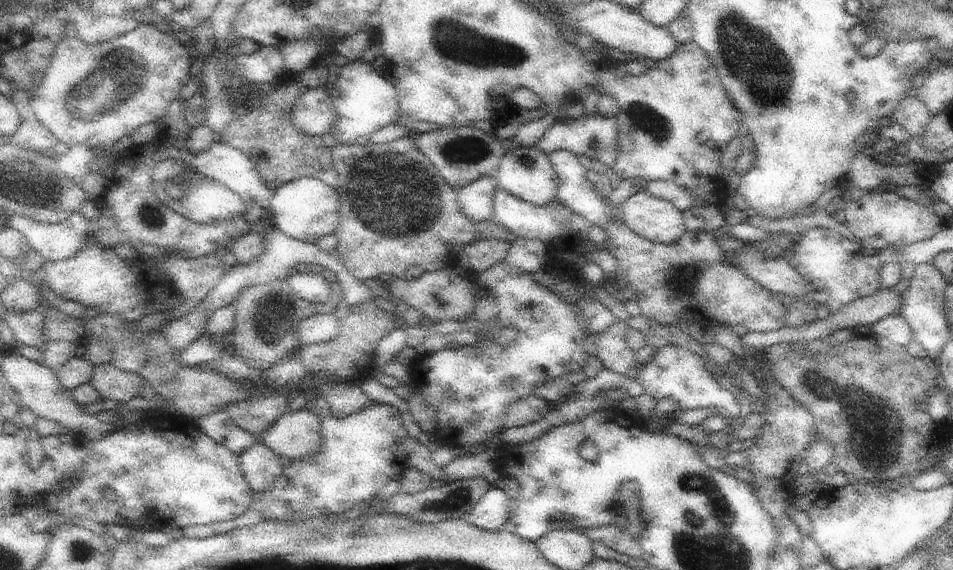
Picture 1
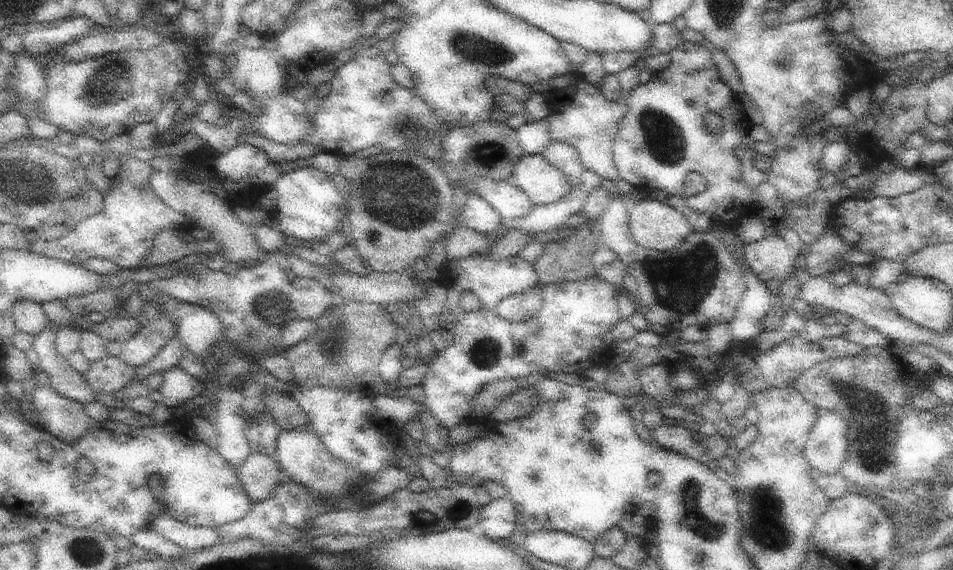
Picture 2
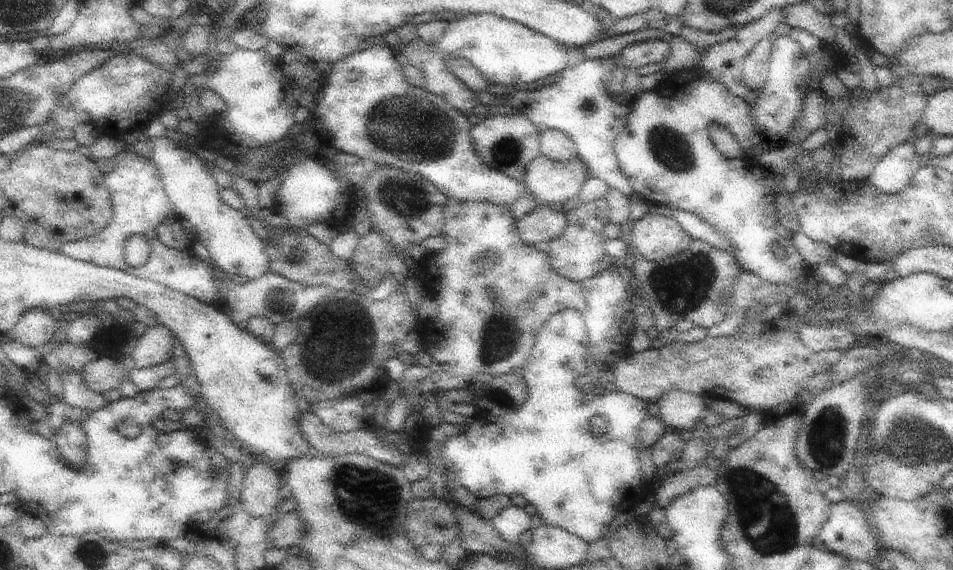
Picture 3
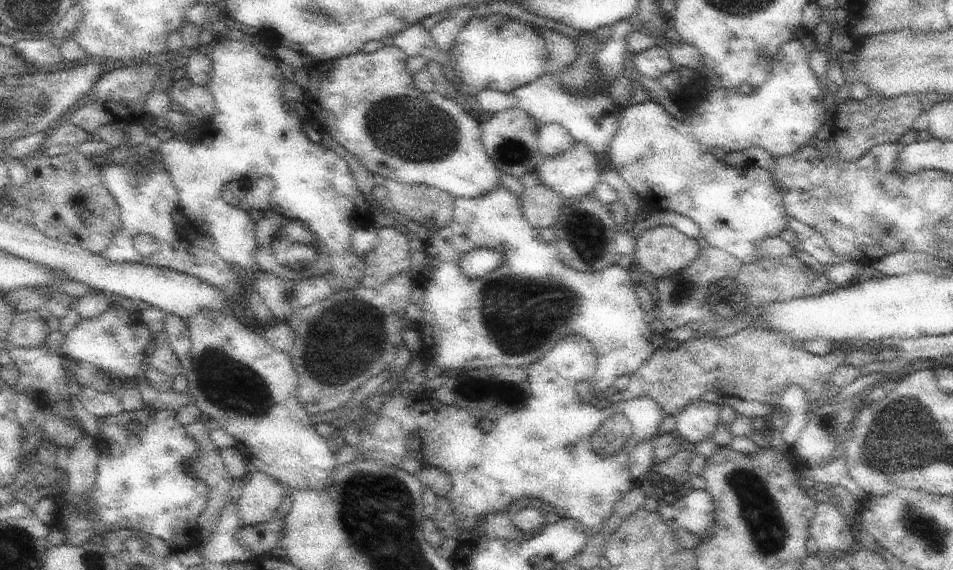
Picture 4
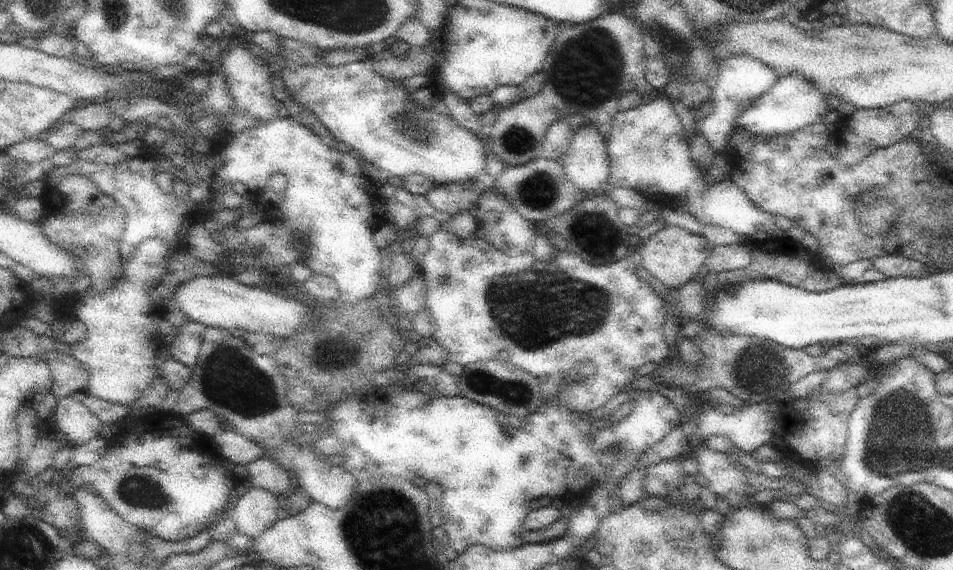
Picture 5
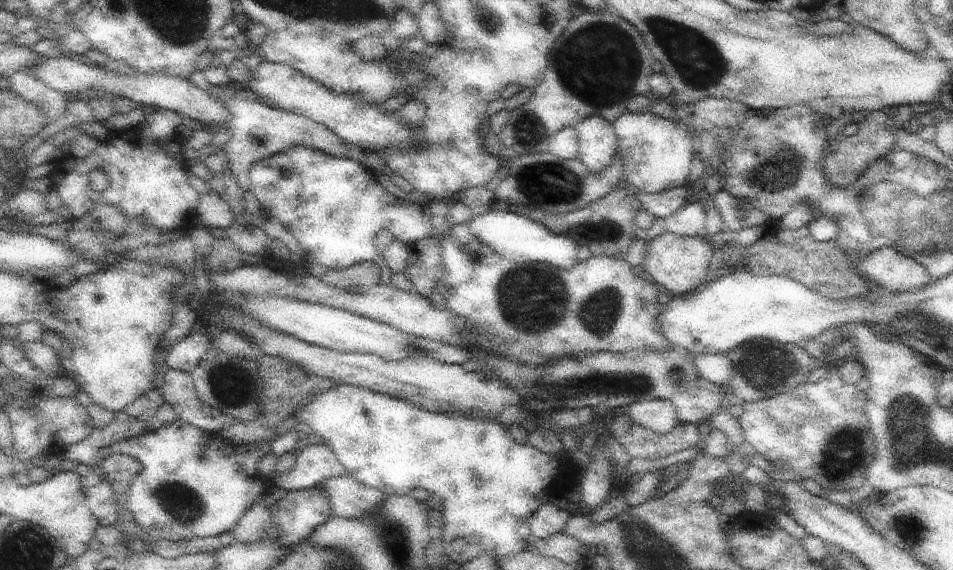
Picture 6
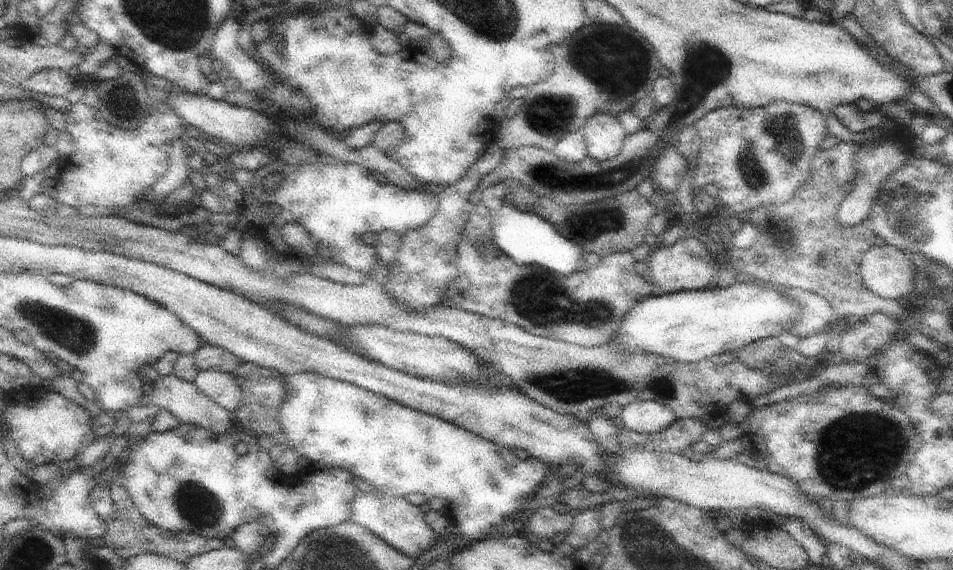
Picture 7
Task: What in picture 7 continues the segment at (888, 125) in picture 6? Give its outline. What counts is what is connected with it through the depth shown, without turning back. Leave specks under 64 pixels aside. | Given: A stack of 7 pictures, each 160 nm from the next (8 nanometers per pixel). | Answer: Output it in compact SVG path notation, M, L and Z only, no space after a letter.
M840 142L829 150L820 150L812 162L812 176L796 195L778 208L768 204L748 214L748 219L760 232L749 250L731 247L731 270L766 282L818 294L828 300L838 316L863 321L876 312L884 312L900 322L913 316L905 301L886 300L868 289L860 272L860 262L875 245L873 224L863 222L844 228L838 224L838 208L846 200L858 180L856 152L858 144Z

